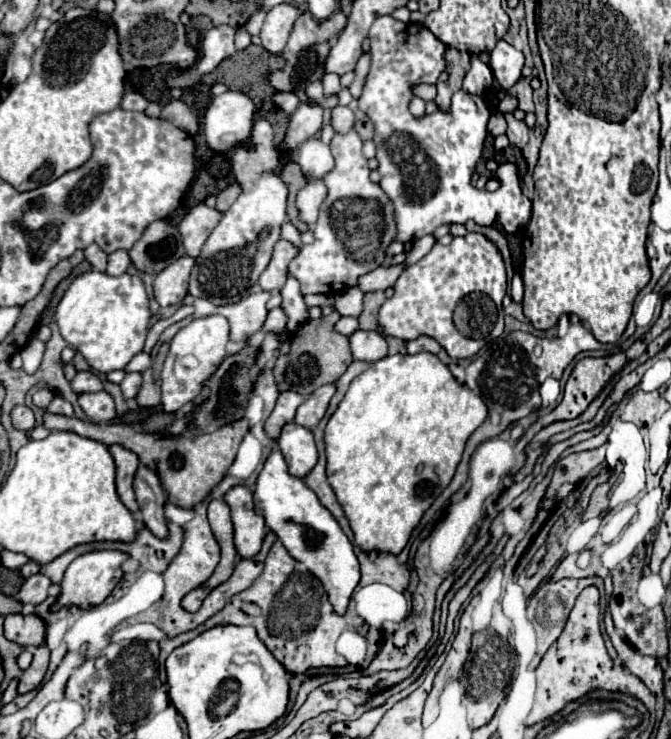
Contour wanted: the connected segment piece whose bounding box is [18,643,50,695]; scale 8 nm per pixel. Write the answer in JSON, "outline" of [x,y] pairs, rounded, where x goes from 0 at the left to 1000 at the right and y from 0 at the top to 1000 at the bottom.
{"outline":[[[63,870],[57,878],[51,878],[51,894],[33,911],[33,916],[27,922],[27,940],[36,940],[42,935],[51,935],[63,924],[66,911],[69,911],[69,903],[72,903],[72,889],[75,889],[75,881],[72,881],[69,870]]]}

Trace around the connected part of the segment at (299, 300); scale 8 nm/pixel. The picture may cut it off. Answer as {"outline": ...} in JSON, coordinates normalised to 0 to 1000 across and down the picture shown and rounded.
{"outline":[[[429,375],[429,380],[426,380],[426,386],[420,388],[420,418],[423,418],[423,424],[426,424],[426,429],[429,429],[429,437],[426,437],[426,445],[432,448],[432,451],[438,451],[447,440],[453,440],[462,429],[462,424],[459,424],[459,415],[456,415],[456,410],[453,410],[453,402],[450,402],[450,396],[447,396],[447,386],[444,386],[444,380],[438,378],[438,375]]]}

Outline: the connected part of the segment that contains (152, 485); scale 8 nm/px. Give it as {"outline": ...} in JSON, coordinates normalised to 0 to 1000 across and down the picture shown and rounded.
{"outline":[[[209,629],[203,648],[200,648],[200,664],[203,664],[203,678],[209,683],[215,710],[238,729],[250,727],[250,710],[244,700],[244,662],[238,659],[238,648],[230,637],[221,632]]]}

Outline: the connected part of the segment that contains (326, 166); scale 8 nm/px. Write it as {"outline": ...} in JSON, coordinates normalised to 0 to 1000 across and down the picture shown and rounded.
{"outline":[[[474,185],[456,191],[447,204],[441,221],[447,223],[456,242],[480,242],[486,234],[498,229],[498,215],[492,207],[492,199],[483,196]]]}

